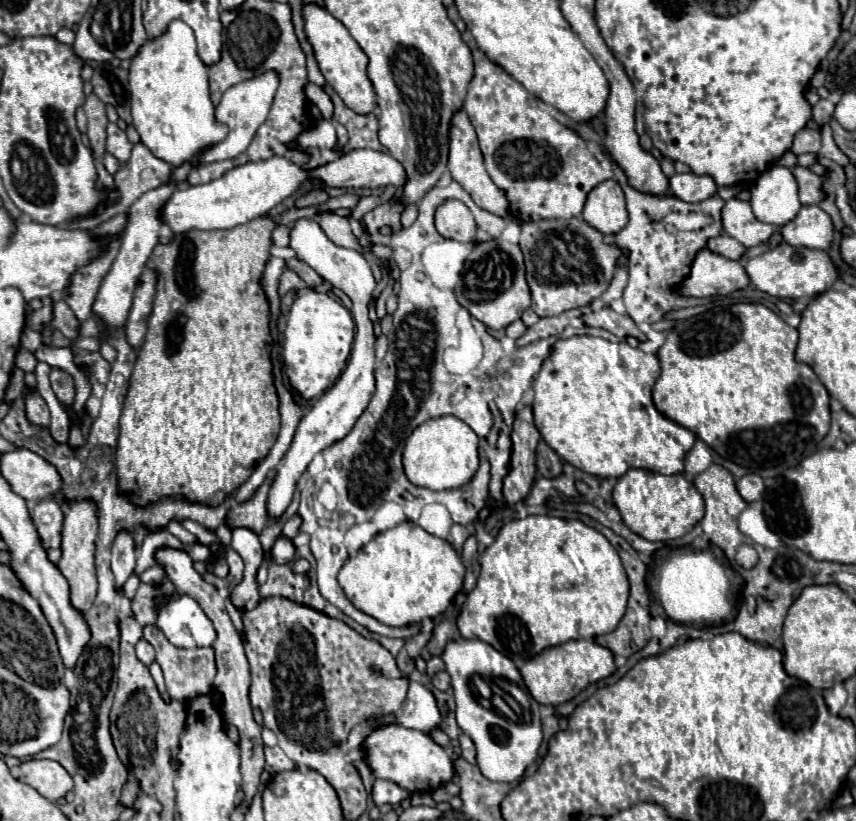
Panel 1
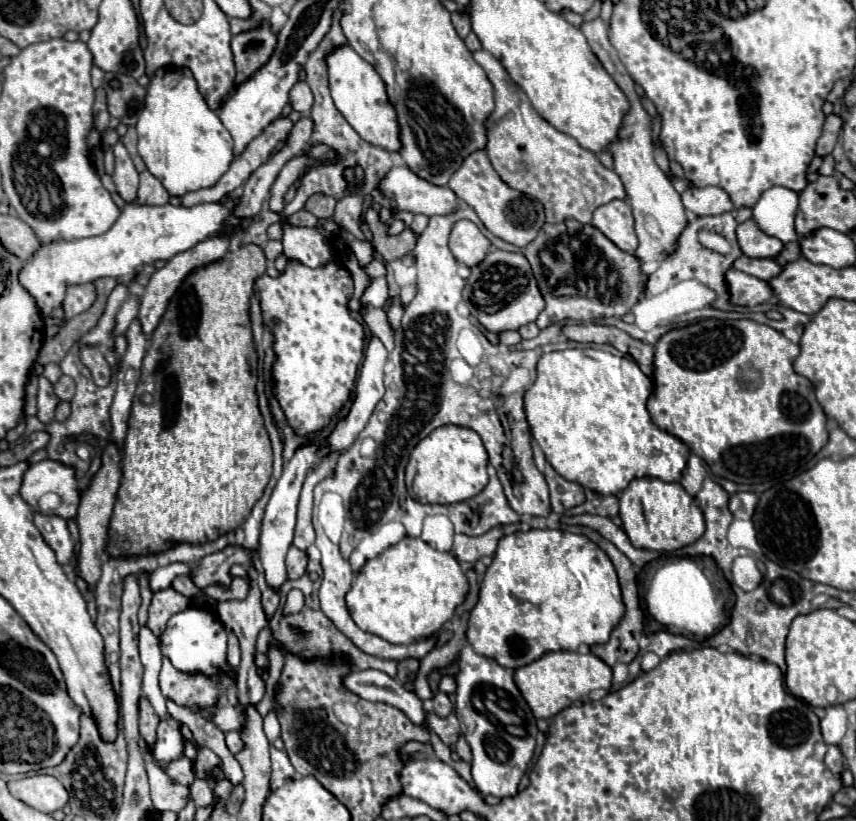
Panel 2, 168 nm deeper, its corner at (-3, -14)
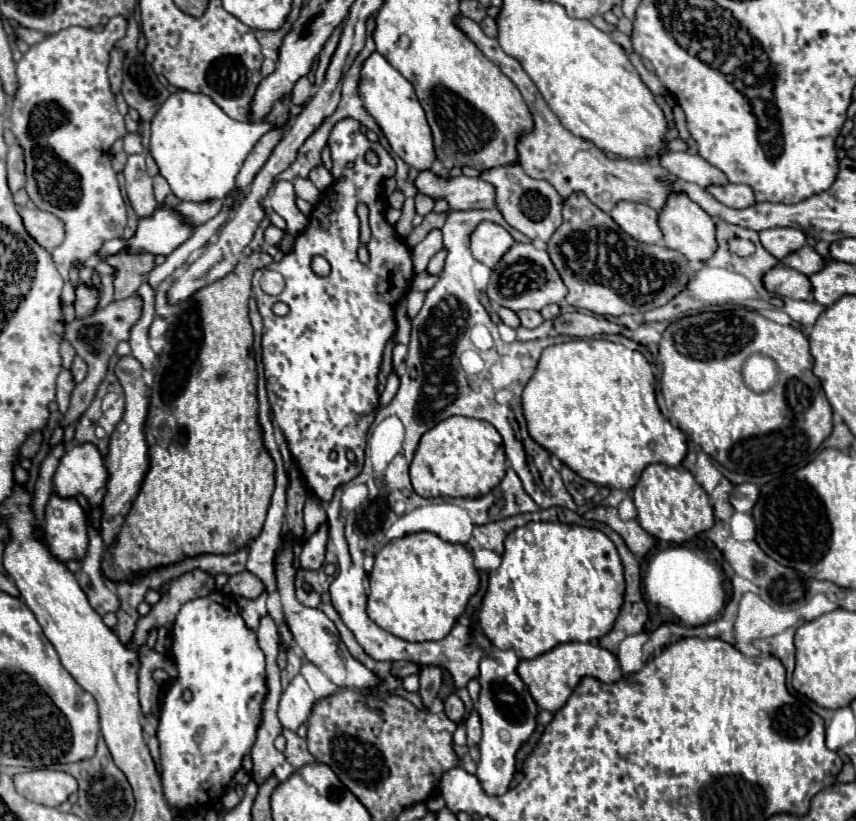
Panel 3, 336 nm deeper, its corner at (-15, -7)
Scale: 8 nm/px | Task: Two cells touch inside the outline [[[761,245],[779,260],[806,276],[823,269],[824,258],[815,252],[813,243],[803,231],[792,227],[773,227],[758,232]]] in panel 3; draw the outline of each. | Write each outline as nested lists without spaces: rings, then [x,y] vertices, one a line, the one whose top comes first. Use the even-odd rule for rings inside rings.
[[[773,227],[758,232],[758,235],[761,245],[778,260],[809,243],[809,238],[803,231],[792,227]]]
[[[809,242],[798,251],[790,253],[784,259],[780,259],[779,264],[791,267],[791,269],[804,273],[806,276],[817,273],[817,271],[823,269],[824,258],[816,253],[813,248],[813,243]]]

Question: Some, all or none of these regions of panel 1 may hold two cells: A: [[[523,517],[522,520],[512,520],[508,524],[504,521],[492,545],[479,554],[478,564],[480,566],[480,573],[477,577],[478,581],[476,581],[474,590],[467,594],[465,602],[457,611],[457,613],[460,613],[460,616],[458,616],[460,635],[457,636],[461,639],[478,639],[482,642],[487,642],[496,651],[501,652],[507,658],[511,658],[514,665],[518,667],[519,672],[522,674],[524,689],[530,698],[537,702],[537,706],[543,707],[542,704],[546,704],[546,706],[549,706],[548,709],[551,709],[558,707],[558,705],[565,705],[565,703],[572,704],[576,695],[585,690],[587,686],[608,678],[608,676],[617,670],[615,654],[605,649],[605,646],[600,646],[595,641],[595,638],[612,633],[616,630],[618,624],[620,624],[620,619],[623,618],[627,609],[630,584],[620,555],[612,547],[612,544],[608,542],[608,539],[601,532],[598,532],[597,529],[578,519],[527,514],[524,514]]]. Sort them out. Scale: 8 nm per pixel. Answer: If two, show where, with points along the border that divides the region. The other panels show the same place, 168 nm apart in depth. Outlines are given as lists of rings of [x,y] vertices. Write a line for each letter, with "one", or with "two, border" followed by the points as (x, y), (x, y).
A: two, border (594, 639), (569, 639), (558, 645), (553, 645), (543, 649), (518, 668)

